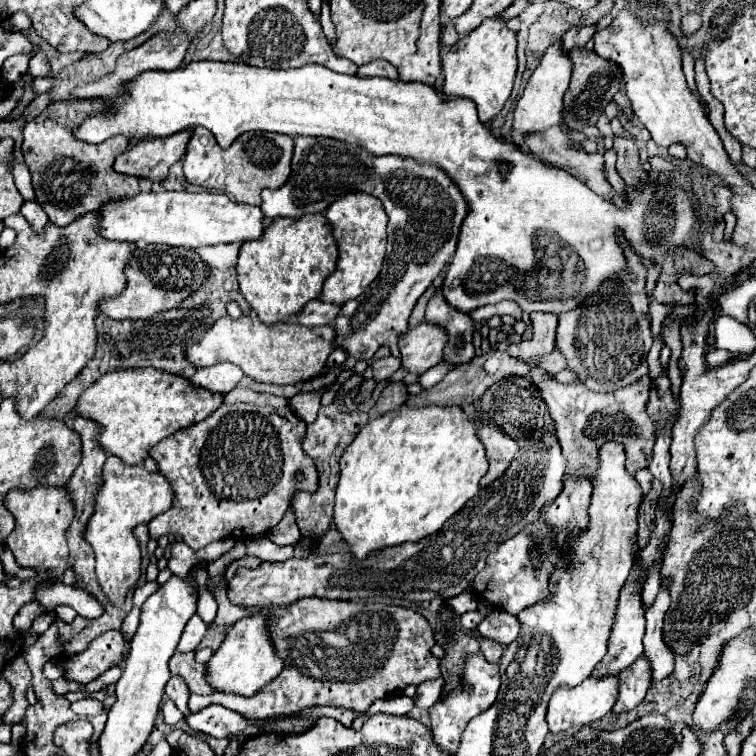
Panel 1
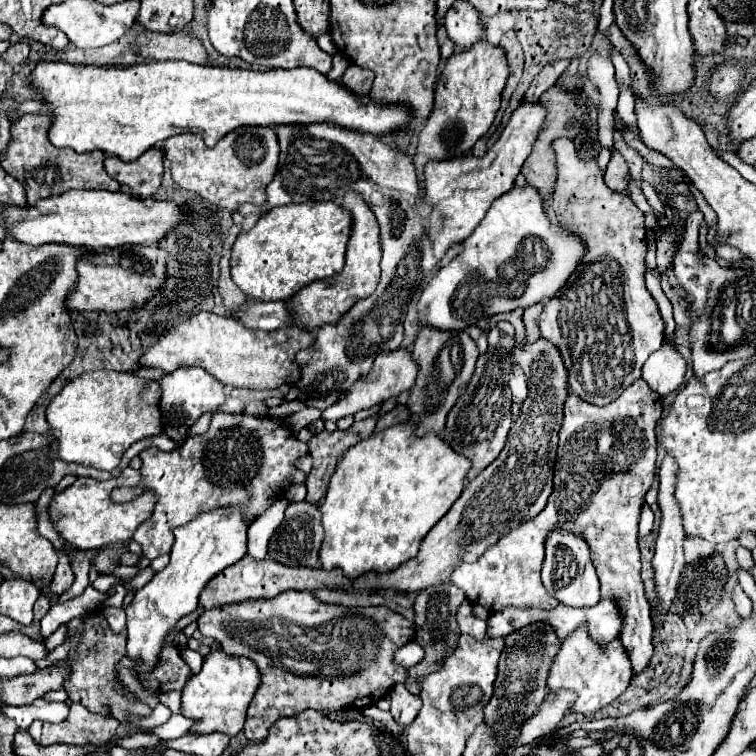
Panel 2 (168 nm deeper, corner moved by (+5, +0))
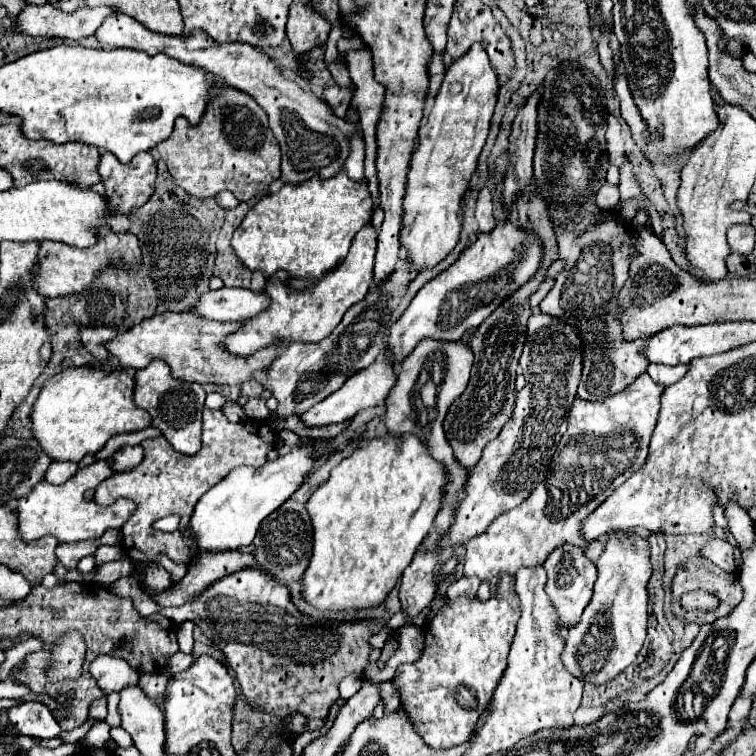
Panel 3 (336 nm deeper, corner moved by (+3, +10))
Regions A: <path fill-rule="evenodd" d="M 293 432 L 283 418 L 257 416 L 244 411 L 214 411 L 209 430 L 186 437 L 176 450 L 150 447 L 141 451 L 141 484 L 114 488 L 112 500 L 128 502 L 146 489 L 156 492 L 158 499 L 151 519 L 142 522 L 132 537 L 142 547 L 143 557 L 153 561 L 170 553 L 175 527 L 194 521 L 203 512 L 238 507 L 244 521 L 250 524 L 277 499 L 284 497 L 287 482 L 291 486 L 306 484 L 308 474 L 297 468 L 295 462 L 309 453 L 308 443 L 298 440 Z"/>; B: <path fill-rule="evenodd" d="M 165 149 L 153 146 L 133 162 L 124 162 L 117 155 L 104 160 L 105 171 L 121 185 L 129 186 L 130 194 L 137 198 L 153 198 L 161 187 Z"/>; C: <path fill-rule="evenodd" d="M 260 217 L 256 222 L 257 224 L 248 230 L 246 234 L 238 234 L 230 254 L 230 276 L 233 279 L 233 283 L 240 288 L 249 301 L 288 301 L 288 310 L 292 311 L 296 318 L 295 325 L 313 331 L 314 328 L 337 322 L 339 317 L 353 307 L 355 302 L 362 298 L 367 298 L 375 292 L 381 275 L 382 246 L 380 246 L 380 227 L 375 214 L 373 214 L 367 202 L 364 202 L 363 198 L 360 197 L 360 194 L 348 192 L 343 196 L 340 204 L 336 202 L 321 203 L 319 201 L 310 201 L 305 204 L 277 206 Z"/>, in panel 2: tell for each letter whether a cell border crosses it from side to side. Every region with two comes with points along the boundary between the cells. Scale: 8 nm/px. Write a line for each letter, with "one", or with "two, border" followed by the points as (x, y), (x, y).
A: one
B: one
C: two, border (339, 204), (351, 220), (342, 269), (330, 277), (312, 281), (287, 300)

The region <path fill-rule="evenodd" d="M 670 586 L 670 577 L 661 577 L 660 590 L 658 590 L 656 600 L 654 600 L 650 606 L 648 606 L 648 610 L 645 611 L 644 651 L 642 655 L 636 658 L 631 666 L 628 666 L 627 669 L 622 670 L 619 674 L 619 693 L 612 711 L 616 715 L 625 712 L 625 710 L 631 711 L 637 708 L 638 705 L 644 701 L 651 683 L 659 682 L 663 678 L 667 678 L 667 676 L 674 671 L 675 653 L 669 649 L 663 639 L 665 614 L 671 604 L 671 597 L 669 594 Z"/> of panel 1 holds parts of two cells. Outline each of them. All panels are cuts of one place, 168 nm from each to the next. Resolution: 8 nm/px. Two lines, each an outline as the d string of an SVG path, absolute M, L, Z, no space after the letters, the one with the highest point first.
M661 577L660 590L648 610L645 611L645 633L643 638L643 654L648 657L652 670L652 683L667 678L674 671L675 653L663 639L665 614L671 604L669 587L670 577Z
M644 654L636 658L627 669L622 670L619 674L619 693L612 712L617 715L625 710L631 711L637 708L650 689L651 676L648 657Z

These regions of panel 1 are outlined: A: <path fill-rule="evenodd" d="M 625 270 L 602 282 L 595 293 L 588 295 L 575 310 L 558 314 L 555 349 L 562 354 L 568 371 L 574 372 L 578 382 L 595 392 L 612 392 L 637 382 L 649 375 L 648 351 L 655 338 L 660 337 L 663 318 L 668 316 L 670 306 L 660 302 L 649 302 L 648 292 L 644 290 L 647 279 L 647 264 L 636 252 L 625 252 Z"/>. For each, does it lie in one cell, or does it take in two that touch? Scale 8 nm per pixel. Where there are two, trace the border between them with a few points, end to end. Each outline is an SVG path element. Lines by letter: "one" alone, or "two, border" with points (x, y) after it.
A: two, border (649, 302), (646, 315), (649, 319), (650, 331), (655, 337)

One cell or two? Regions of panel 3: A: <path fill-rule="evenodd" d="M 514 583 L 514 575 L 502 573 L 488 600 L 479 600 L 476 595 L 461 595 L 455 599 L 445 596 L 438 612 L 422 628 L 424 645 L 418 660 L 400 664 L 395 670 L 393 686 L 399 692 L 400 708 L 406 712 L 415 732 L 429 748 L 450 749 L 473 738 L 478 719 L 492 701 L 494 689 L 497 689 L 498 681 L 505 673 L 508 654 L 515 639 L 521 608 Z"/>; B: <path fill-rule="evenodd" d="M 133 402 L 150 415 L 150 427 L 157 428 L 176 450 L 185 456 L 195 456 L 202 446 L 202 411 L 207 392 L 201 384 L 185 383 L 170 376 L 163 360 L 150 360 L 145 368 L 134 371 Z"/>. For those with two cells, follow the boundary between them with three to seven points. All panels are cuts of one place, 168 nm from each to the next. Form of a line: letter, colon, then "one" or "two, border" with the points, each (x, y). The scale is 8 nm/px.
A: one
B: one

